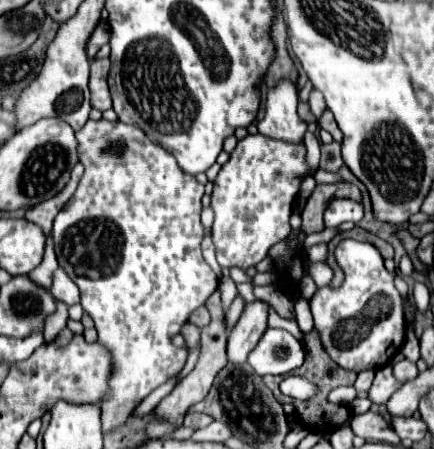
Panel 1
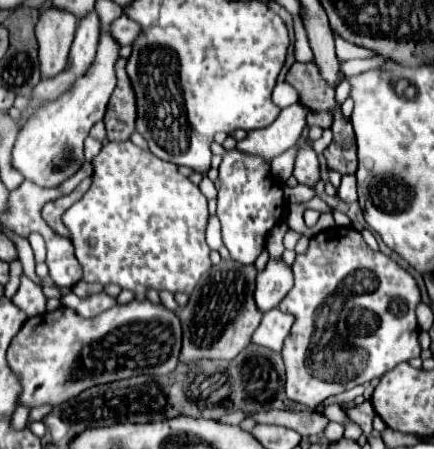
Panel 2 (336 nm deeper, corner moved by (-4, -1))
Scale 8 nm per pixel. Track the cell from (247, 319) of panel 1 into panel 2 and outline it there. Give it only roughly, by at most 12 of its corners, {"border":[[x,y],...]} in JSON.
{"border":[[270,258],[256,278],[256,304],[268,312],[294,282],[292,268]]}

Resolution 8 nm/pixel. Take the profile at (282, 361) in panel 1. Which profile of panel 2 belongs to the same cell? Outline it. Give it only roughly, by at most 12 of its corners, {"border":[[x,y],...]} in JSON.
{"border":[[278,308],[264,312],[252,342],[280,352],[294,318]]}

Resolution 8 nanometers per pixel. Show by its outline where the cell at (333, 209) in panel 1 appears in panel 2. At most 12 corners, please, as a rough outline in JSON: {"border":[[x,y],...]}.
{"border":[[342,176],[338,198],[356,202],[356,176]]}

